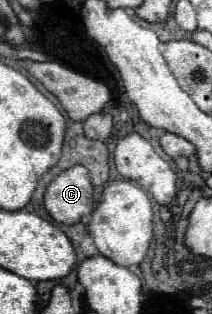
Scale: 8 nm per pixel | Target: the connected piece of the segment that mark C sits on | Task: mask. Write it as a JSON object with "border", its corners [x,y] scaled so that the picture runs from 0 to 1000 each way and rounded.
{"border":[[[401,529],[288,548],[212,611],[212,669],[288,713],[354,713],[439,669],[439,586]]]}

